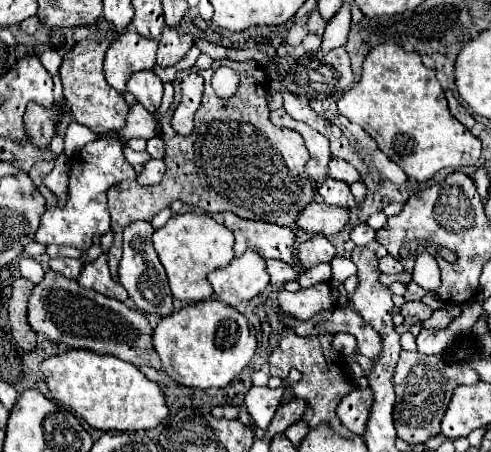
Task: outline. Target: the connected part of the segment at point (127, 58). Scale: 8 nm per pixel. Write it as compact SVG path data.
M128 29L114 39L104 59L106 81L118 91L126 91L126 81L132 73L142 69L152 69L156 63L156 45L148 37L140 37L136 31Z

